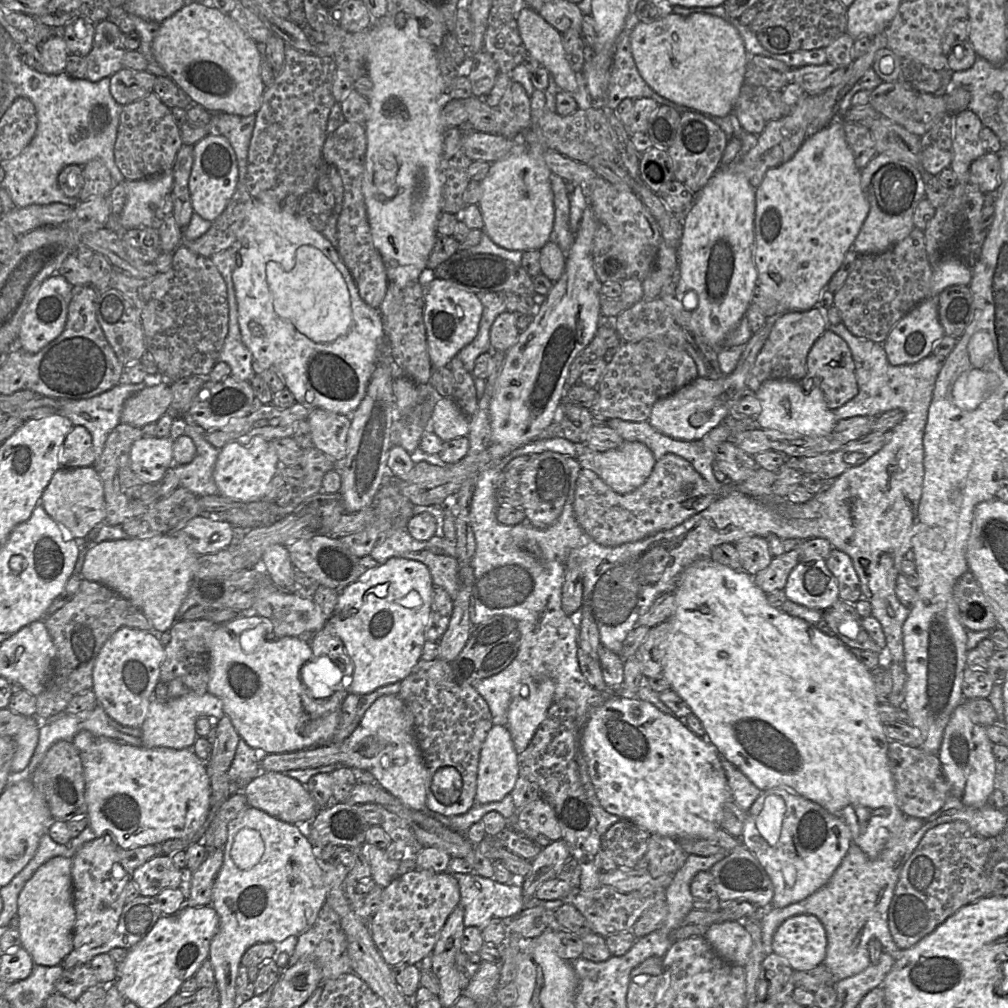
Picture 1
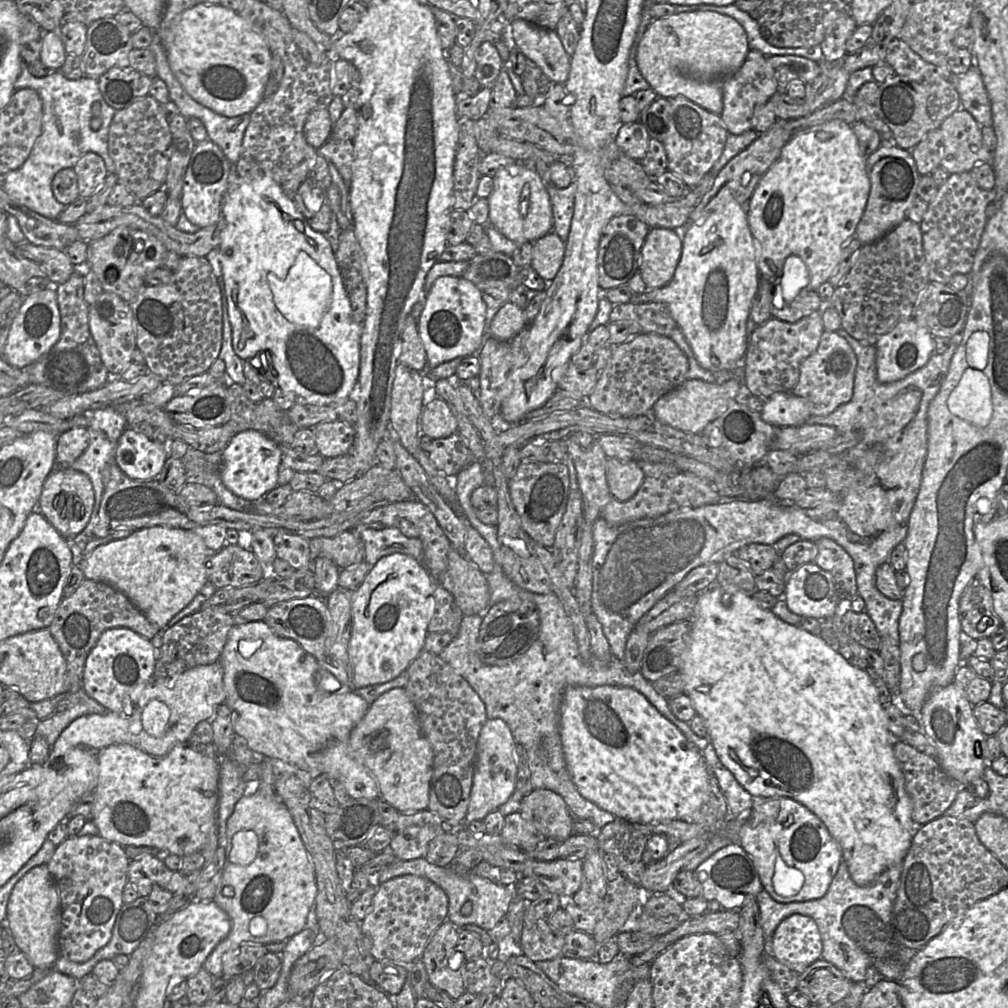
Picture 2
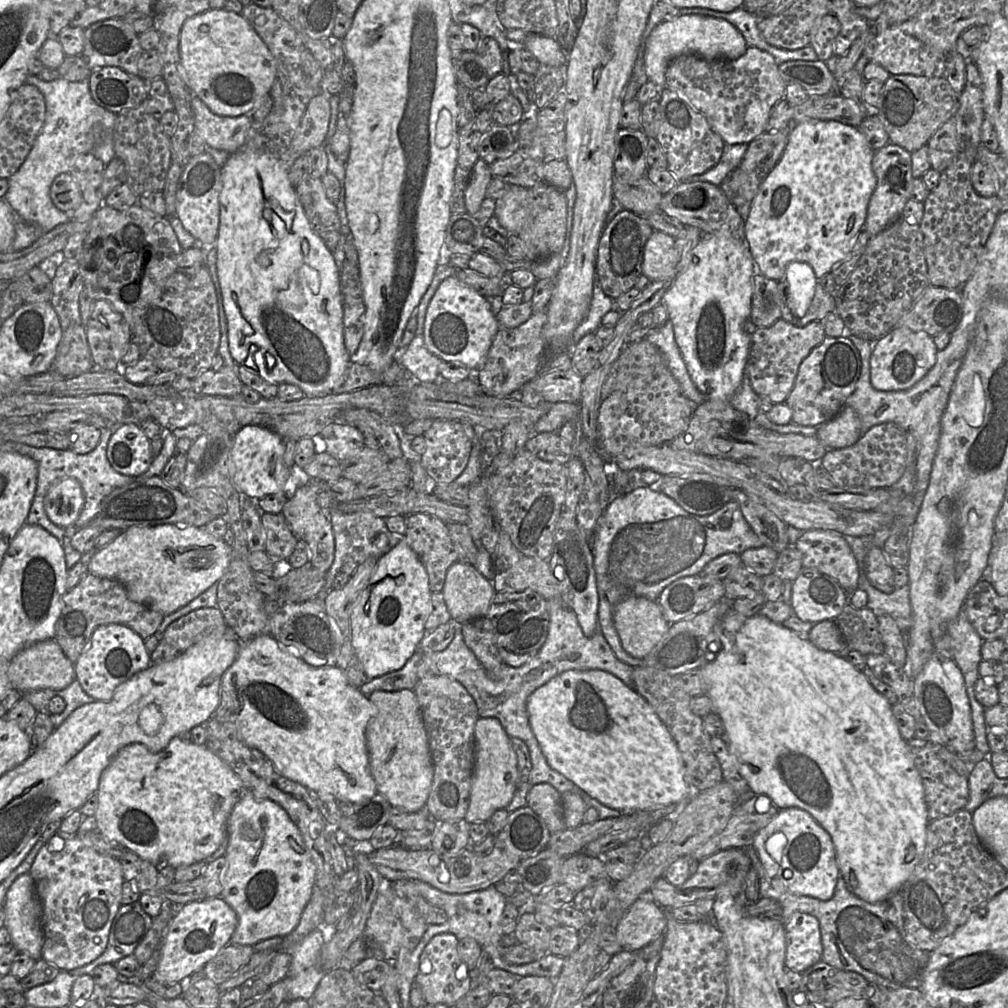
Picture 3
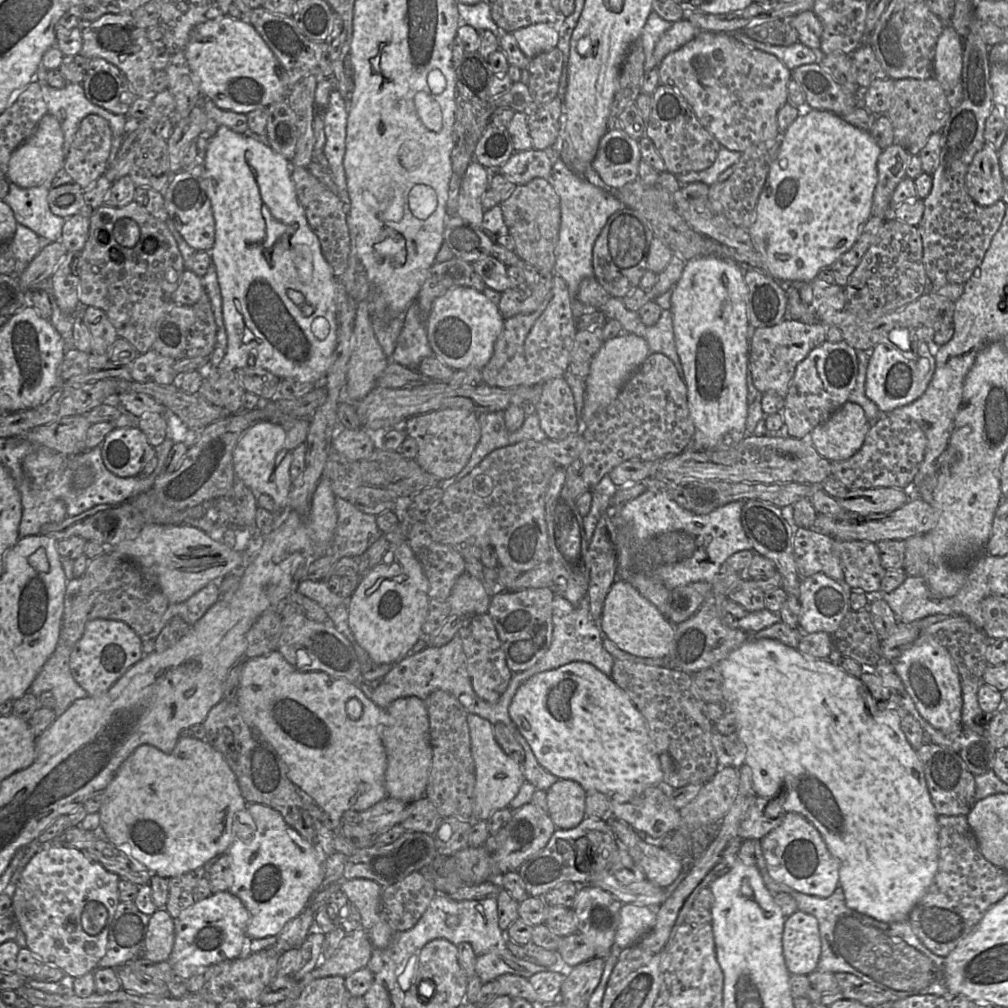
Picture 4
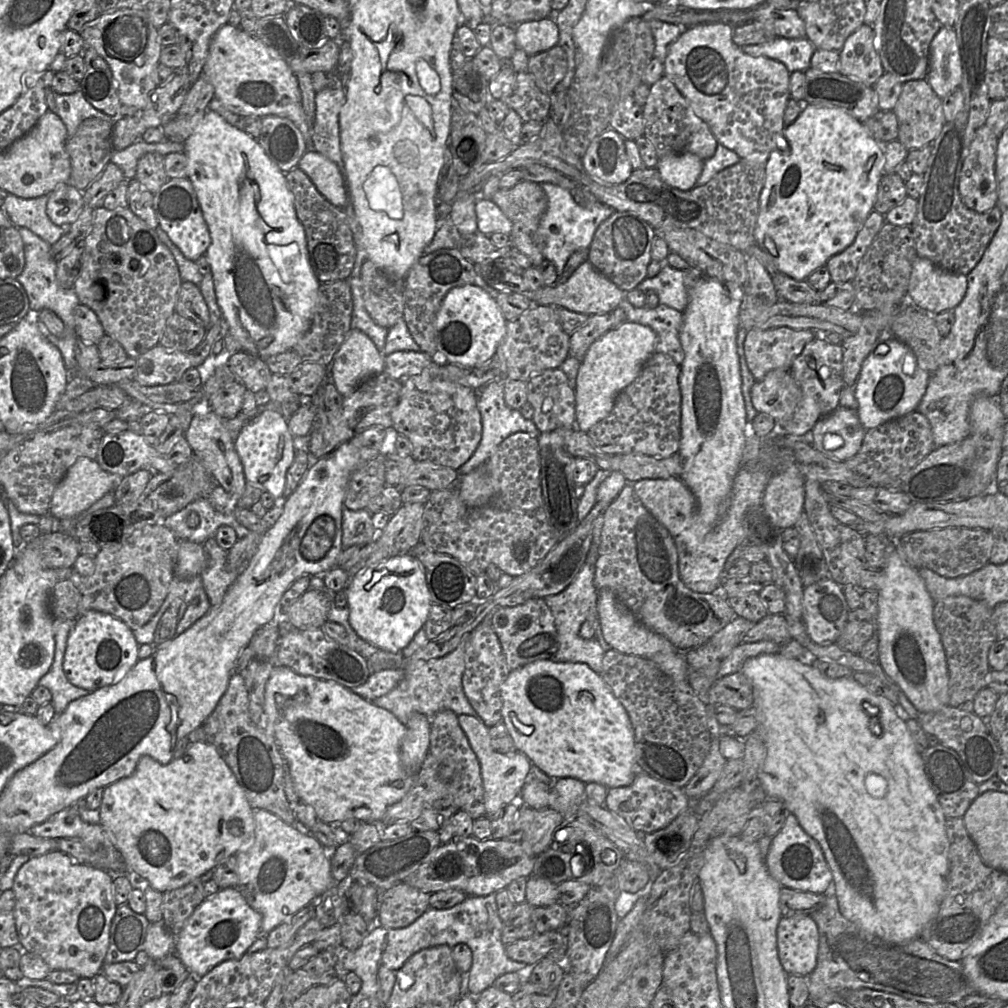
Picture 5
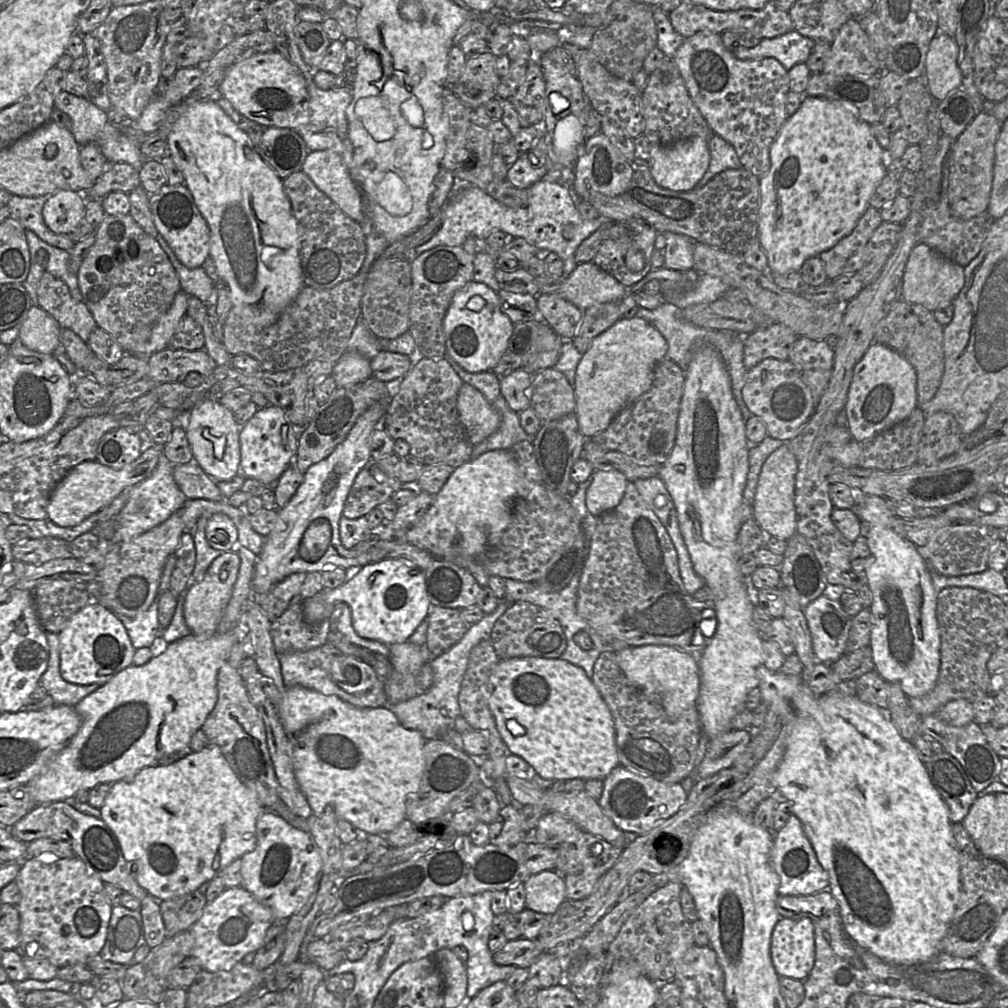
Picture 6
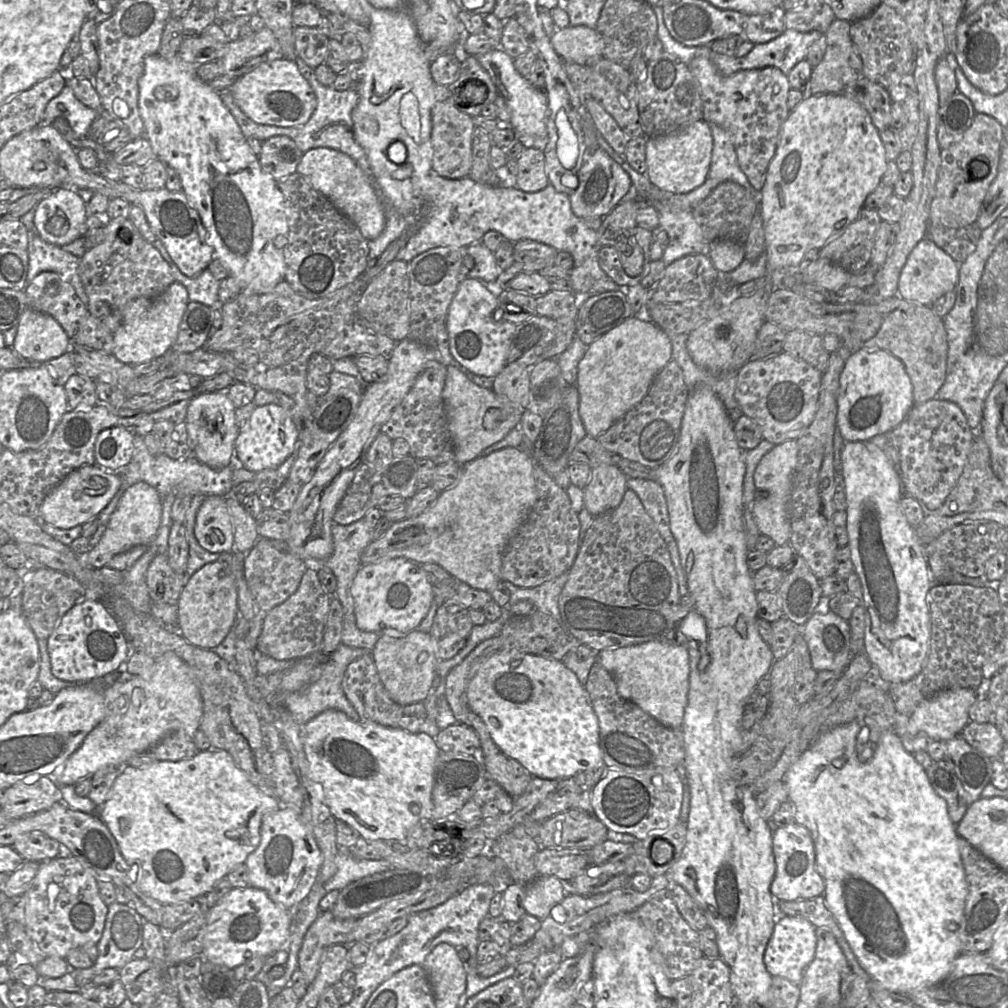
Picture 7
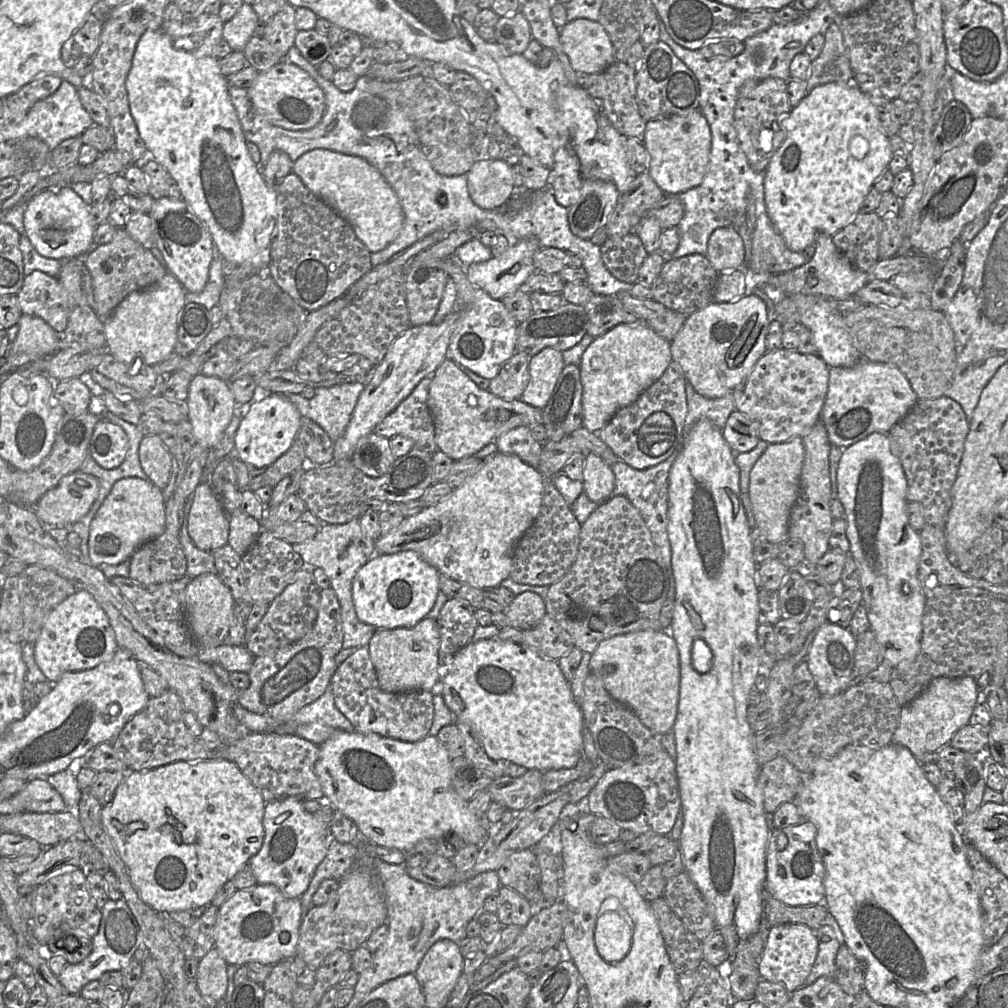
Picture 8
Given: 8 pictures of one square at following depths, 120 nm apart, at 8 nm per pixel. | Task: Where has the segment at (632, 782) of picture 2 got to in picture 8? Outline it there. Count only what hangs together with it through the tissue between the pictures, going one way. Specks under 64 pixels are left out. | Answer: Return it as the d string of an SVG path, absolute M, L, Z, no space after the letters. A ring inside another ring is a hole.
M497 639L470 642L454 654L452 663L443 667L441 695L455 720L473 728L486 752L494 759L506 759L528 770L541 772L569 769L583 757L582 729L584 717L576 703L571 683L562 673L558 661L547 658L530 646Z

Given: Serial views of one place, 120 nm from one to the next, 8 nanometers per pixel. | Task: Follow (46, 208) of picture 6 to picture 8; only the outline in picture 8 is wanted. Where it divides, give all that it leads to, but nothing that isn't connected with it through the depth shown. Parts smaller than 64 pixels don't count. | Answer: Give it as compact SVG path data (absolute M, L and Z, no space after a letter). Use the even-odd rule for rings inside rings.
M68 185L43 190L27 202L23 216L26 236L44 257L61 261L84 257L92 247L96 228L92 225L90 206Z

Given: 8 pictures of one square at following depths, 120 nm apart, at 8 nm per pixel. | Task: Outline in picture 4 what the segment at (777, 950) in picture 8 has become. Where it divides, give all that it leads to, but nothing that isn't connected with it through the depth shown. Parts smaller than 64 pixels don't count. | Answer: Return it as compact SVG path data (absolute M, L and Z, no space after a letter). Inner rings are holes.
M799 910L786 917L782 949L790 974L809 975L816 970L821 954L817 919Z

